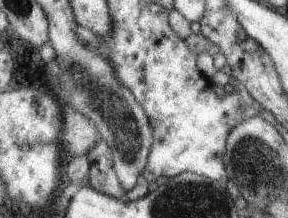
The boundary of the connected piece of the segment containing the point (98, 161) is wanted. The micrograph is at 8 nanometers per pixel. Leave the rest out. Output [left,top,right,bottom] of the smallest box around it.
[86,141,127,201]

